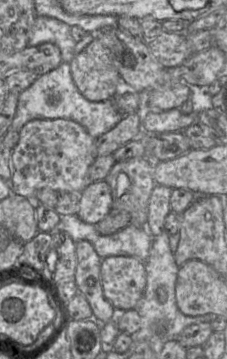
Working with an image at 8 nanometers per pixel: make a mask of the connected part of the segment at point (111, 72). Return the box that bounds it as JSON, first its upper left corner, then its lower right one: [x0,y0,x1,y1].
[70,38,122,101]

